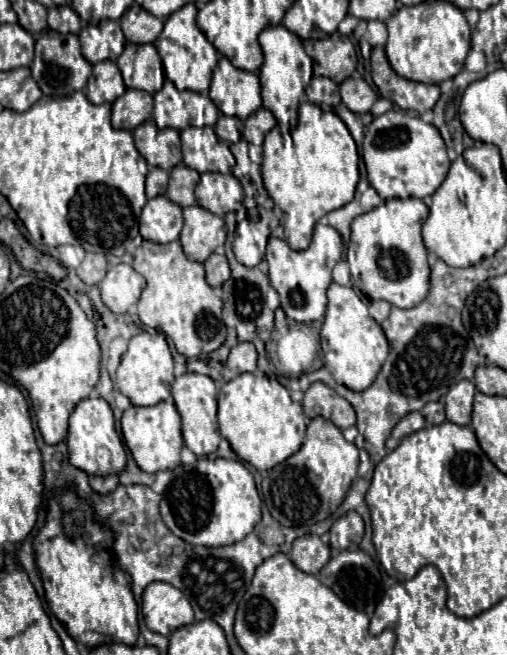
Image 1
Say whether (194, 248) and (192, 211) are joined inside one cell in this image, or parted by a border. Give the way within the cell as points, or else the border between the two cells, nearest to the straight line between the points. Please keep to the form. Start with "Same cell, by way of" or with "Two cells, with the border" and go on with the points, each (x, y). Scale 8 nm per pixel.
Same cell, by way of (196, 232)

